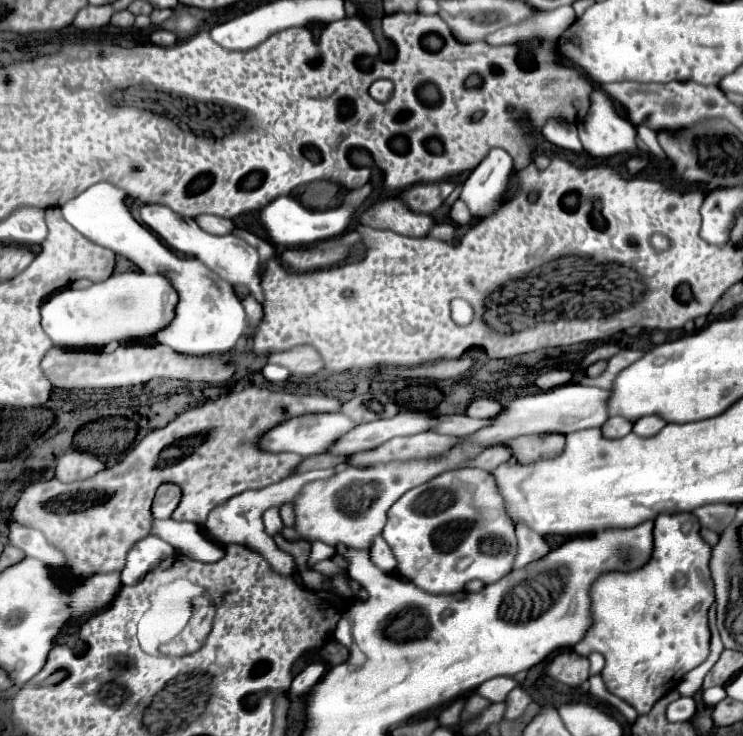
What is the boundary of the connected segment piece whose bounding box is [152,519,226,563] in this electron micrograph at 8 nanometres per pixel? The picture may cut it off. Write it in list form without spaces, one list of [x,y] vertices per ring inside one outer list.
[[[174,519],[154,521],[152,533],[160,535],[178,553],[188,555],[202,563],[216,563],[226,553],[220,543],[206,539],[204,533],[200,531],[200,527],[194,523],[180,523]]]

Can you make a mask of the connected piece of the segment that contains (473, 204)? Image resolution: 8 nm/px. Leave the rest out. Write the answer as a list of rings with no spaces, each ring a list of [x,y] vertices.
[[[492,149],[486,159],[462,183],[460,199],[478,219],[494,215],[502,207],[502,197],[512,175],[512,157],[504,149]]]

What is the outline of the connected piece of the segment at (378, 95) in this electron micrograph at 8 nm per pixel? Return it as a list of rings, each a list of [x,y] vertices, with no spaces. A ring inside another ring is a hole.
[[[379,79],[372,83],[369,87],[369,94],[376,99],[376,101],[388,101],[394,90],[393,83],[388,79]]]

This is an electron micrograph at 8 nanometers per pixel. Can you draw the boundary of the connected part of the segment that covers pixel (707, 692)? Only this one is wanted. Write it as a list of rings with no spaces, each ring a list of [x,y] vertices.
[[[710,687],[710,689],[704,689],[702,691],[702,701],[706,705],[716,705],[718,701],[722,701],[726,697],[726,691],[724,687]]]

